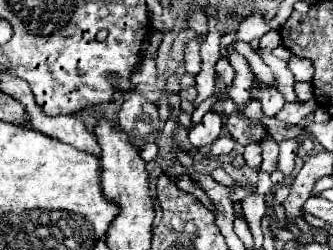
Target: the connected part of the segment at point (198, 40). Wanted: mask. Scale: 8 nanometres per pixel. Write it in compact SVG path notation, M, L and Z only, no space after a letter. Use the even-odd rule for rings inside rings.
M199 35L187 43L187 61L184 62L184 66L186 66L186 72L193 76L196 76L201 71L202 59L200 56L200 47L205 38L205 36Z

